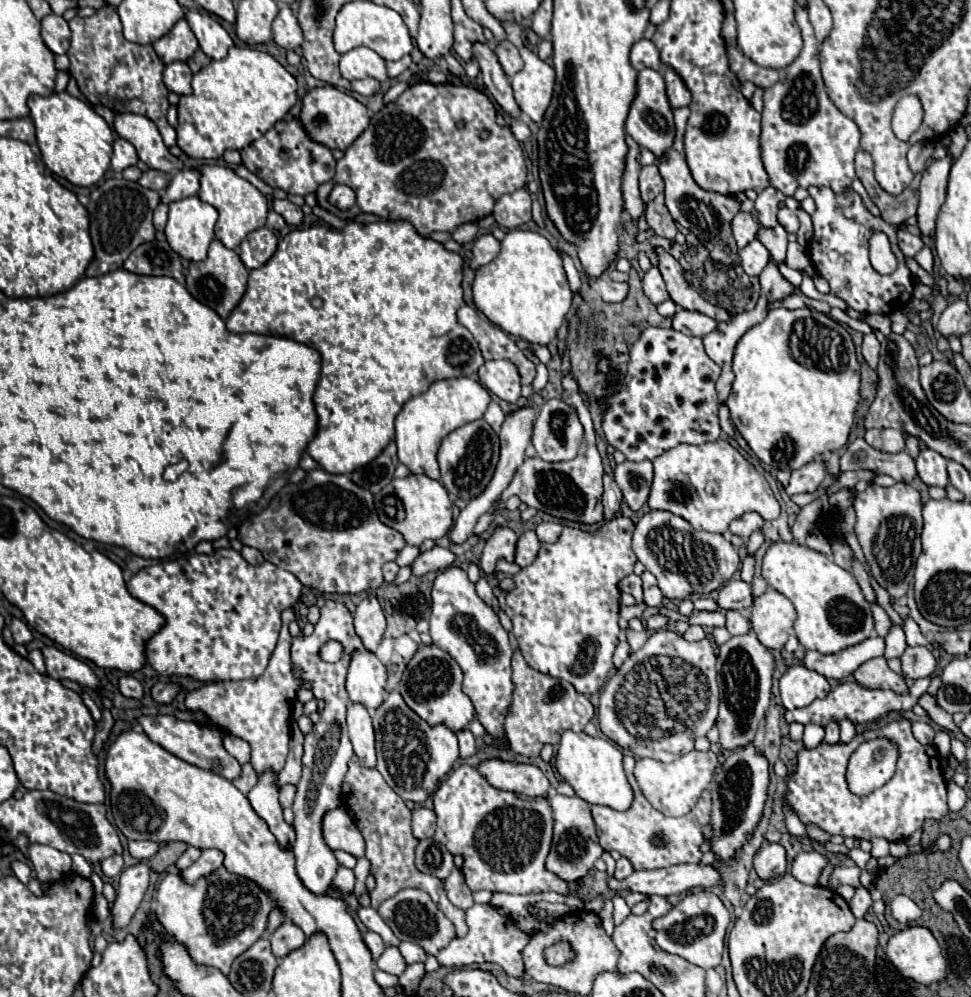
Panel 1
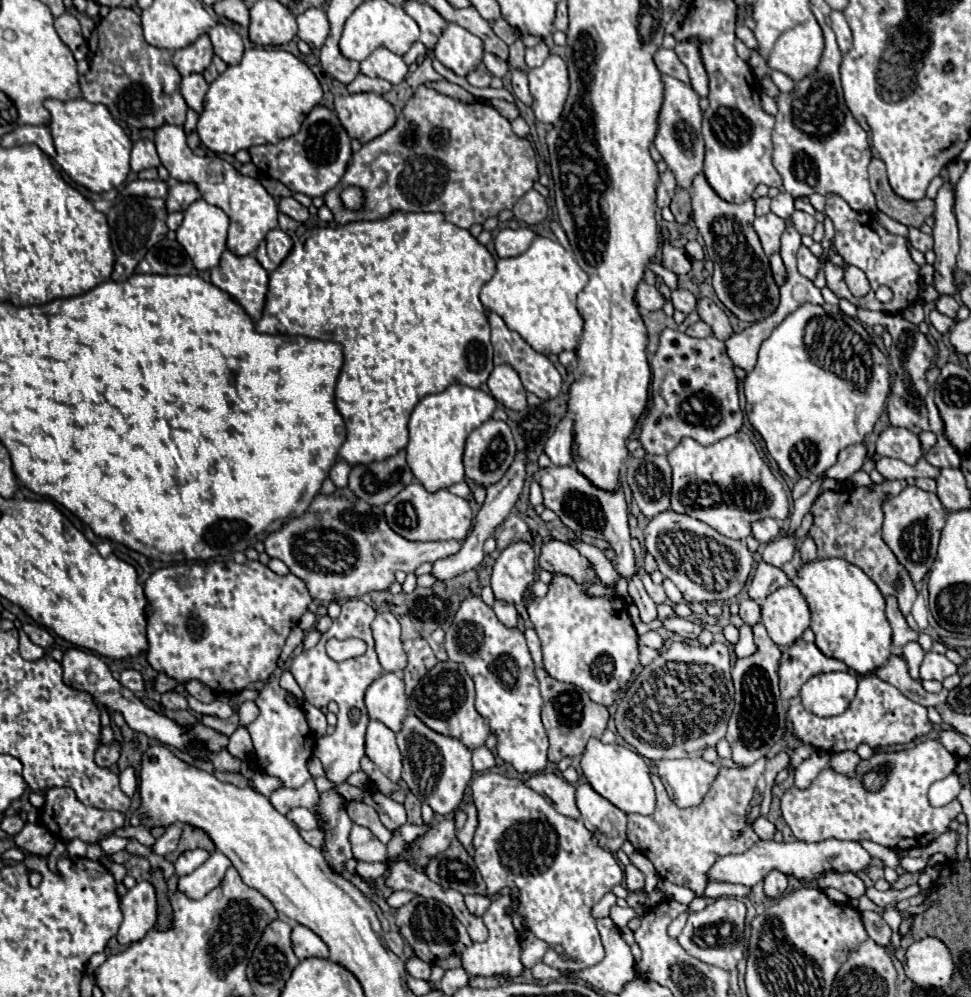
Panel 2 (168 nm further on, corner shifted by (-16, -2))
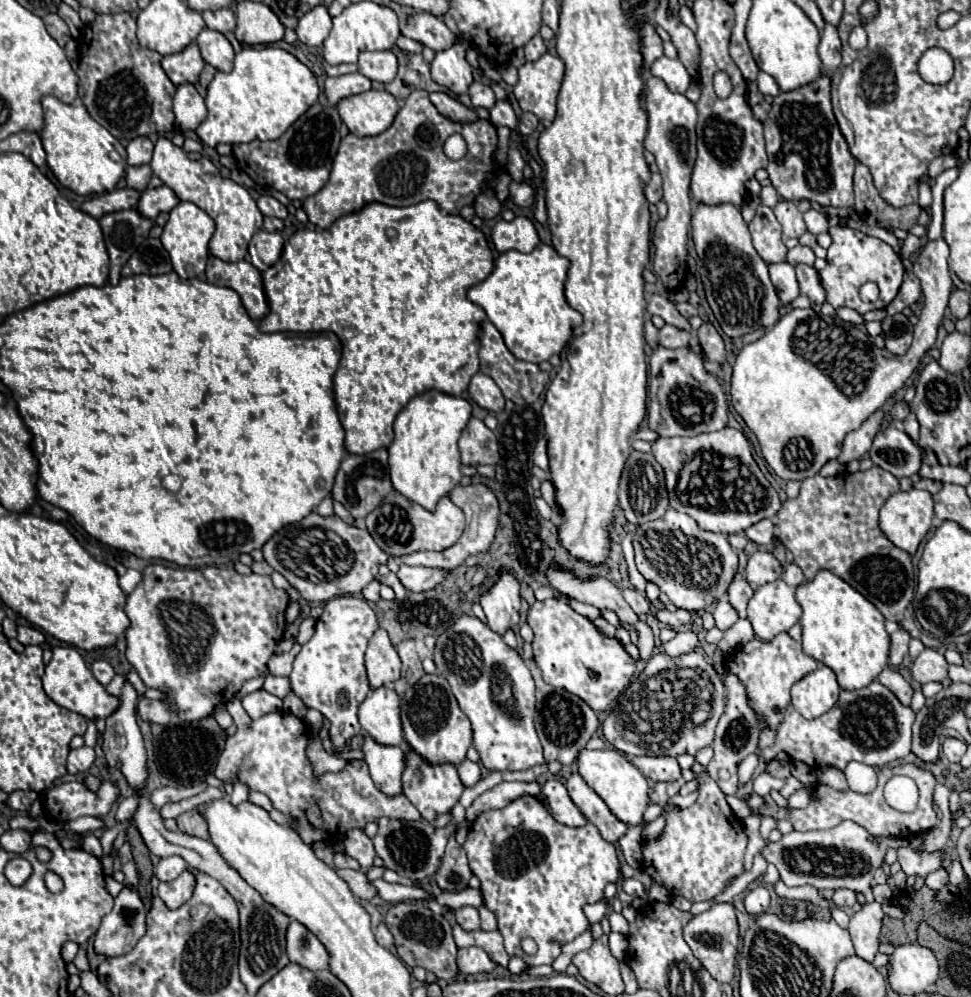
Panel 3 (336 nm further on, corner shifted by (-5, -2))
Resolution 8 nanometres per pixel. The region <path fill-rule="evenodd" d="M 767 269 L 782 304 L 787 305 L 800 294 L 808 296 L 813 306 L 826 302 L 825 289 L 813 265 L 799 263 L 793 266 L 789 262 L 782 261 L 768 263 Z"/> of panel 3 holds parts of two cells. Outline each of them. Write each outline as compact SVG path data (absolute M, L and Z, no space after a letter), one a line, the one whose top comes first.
M789 262L768 263L767 265L771 283L782 304L788 304L800 296L795 267Z
M799 263L794 267L800 294L808 296L813 306L826 302L825 289L821 284L819 273L813 268L813 265Z

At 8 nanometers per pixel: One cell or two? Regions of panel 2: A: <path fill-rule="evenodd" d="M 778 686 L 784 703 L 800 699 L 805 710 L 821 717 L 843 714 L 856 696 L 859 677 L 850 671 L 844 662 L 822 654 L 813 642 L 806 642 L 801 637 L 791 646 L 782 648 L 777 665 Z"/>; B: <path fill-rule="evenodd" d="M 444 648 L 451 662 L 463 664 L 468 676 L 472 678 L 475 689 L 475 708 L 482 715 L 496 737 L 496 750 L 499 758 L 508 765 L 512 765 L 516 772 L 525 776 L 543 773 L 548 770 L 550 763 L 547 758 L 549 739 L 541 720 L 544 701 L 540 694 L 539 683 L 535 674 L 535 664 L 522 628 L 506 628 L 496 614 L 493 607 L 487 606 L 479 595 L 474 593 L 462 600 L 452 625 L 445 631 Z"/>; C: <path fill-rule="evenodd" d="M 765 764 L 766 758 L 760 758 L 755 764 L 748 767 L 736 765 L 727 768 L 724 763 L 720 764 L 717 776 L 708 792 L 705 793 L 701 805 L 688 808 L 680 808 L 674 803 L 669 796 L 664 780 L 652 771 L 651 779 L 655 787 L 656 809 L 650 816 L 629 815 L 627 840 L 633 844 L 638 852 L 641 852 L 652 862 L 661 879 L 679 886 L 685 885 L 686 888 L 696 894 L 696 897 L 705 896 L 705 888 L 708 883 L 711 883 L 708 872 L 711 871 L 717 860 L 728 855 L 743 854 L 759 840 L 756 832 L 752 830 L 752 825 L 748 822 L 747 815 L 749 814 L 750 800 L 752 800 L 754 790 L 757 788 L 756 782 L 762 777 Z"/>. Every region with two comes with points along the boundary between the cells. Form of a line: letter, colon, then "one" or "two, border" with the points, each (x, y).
A: two, border (851, 671), (828, 671), (812, 675), (801, 686), (798, 697)
B: one
C: one

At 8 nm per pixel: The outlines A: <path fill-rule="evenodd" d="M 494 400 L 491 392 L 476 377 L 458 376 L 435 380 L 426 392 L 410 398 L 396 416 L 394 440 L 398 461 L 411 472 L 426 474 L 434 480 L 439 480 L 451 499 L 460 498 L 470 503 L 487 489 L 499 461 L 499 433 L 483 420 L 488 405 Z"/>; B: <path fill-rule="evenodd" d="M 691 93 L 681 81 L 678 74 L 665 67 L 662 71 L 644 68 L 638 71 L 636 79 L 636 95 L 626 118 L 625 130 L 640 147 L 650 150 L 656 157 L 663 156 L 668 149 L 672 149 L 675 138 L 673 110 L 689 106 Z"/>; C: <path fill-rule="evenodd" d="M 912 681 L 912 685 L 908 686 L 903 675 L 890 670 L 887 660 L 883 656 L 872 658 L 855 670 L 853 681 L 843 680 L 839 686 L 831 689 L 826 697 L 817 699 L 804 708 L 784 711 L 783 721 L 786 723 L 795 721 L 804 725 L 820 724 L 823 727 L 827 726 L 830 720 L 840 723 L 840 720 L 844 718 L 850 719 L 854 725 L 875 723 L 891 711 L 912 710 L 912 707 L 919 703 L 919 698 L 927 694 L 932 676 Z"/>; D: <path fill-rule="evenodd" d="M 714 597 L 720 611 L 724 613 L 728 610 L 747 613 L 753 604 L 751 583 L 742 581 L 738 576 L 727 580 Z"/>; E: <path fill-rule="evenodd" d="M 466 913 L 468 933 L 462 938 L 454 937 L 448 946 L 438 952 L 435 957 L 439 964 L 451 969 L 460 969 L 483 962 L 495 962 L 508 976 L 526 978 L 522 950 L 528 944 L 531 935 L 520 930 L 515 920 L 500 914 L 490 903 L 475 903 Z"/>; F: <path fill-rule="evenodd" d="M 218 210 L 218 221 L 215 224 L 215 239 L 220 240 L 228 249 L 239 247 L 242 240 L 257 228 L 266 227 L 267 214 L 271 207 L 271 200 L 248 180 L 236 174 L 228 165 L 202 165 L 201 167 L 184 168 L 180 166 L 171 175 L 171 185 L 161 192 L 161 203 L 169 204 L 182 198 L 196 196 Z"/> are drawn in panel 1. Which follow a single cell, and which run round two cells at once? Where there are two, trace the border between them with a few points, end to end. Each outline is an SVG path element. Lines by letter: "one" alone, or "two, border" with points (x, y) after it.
A: two, border (482, 419), (475, 419), (456, 427), (441, 441), (436, 452), (439, 479)
B: two, border (662, 71), (668, 105), (672, 110)
C: two, border (853, 680), (864, 687), (872, 689), (889, 688), (898, 692), (903, 692), (908, 686)
D: one
E: one
F: two, border (198, 168), (201, 178), (197, 194)

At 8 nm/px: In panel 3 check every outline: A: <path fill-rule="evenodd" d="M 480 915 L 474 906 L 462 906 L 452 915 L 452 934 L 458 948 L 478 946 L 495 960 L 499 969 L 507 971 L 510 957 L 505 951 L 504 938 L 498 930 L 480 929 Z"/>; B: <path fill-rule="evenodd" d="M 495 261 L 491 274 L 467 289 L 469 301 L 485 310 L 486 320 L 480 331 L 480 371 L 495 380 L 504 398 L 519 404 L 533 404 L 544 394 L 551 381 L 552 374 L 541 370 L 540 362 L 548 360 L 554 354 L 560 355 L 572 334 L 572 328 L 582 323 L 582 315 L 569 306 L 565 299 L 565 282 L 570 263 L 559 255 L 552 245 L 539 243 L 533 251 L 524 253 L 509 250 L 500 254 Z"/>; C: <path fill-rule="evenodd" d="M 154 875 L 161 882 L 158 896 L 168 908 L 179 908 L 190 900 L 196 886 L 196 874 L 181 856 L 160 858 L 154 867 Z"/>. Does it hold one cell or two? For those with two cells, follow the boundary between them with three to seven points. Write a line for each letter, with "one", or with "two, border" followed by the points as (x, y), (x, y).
A: two, border (454, 922), (466, 930), (479, 929)
B: two, border (486, 319), (500, 333), (506, 347), (518, 359), (530, 361), (538, 365)
C: two, border (188, 867), (185, 867), (173, 879), (161, 882)

